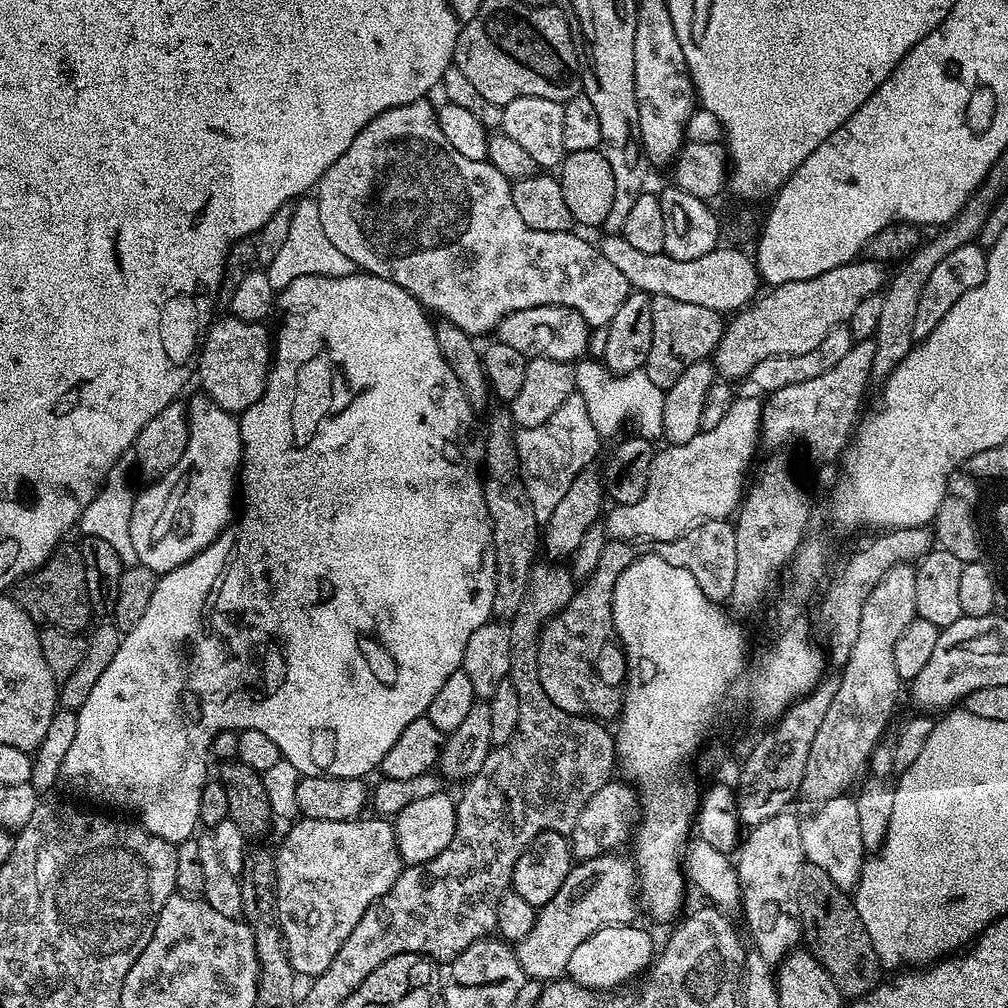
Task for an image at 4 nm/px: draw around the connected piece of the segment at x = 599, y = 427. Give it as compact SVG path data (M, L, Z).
M584 358L575 365L576 392L585 399L586 411L601 438L612 436L627 420L637 424L645 440L659 441L663 437L662 406L664 392L650 382L647 371L617 374L604 367L599 359Z

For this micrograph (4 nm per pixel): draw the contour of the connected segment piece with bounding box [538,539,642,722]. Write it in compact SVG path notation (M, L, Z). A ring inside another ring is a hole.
M609 539L608 545L602 550L602 558L598 558L598 566L594 566L594 574L590 574L573 592L566 607L552 617L540 631L538 646L538 678L542 682L542 690L546 690L546 698L571 716L586 716L601 722L612 722L620 715L624 704L624 685L626 683L626 661L624 653L618 647L616 629L612 627L612 599L614 586L626 570L641 555L639 543L627 540Z

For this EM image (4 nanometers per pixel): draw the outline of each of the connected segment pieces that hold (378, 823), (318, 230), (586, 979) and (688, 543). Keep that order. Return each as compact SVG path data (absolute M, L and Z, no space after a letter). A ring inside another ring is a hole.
M384 818L364 819L342 822L297 819L292 824L293 828L285 834L280 853L275 853L276 920L288 960L297 977L315 978L322 974L326 966L334 962L334 954L338 954L342 942L350 938L350 930L362 922L362 914L366 914L369 906L386 895L400 877L402 861L392 824Z
M306 196L298 200L292 210L290 229L285 242L278 250L274 262L266 266L267 278L272 289L279 292L294 282L295 278L304 276L344 277L356 270L352 259L347 258L335 247L322 227L318 213L318 204L313 197Z
M635 923L623 924L603 928L598 930L598 934L590 934L582 946L574 949L568 963L567 979L590 989L616 990L621 987L619 984L634 979L639 972L647 973L654 960L652 936L646 929L636 927Z
M701 520L700 524L691 528L685 536L680 536L668 544L656 544L654 552L655 555L666 558L666 562L690 570L690 574L694 574L694 582L698 582L704 593L717 601L727 601L728 595L734 590L734 573L738 567L737 541L735 527L728 520Z

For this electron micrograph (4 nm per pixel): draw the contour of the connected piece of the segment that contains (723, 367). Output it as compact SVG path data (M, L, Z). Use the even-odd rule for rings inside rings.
M867 258L843 264L818 278L775 285L755 302L743 307L727 321L714 353L714 367L728 382L747 377L767 356L797 356L814 350L830 330L847 325L858 302L875 296L885 287L886 268Z

